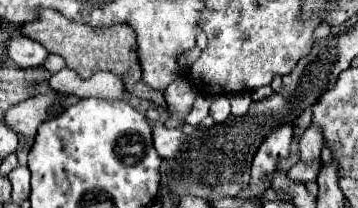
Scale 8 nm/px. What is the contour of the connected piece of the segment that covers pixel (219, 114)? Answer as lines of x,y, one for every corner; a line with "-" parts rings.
215,96
209,114
215,122
225,122
229,116
229,98
227,96

